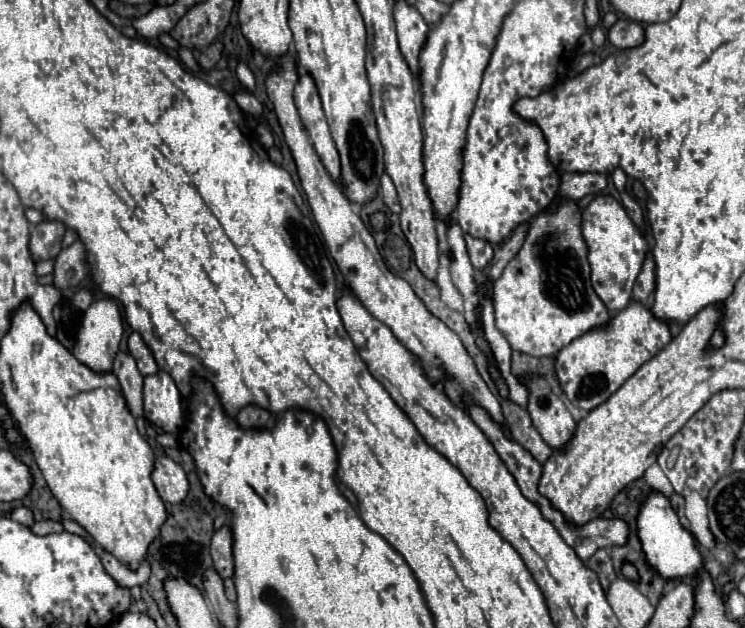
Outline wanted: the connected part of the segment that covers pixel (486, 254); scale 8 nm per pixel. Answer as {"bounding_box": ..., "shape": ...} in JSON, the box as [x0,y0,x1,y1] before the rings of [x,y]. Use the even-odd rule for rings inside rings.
{"bounding_box":[466,236,494,270],"shape":[[[466,236],[466,246],[468,246],[468,254],[470,254],[470,260],[472,260],[472,266],[476,270],[486,268],[486,264],[494,256],[492,244],[488,244],[486,240],[478,240],[478,238],[472,238],[472,236]]]}

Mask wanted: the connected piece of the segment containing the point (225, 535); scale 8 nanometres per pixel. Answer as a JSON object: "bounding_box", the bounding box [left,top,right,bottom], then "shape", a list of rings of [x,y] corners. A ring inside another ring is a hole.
{"bounding_box":[210,524,234,578],"shape":[[[224,524],[212,536],[210,554],[214,560],[214,568],[222,578],[230,578],[234,574],[234,558],[232,558],[232,530]]]}

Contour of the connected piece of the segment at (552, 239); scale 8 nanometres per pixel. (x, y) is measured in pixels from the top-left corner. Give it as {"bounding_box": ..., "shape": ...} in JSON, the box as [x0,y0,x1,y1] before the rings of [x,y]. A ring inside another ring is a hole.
{"bounding_box":[494,202,610,358],"shape":[[[560,202],[556,212],[540,212],[530,218],[530,230],[520,252],[514,260],[508,262],[504,274],[494,282],[494,310],[496,310],[496,328],[504,334],[512,350],[542,358],[556,356],[566,344],[584,332],[602,326],[610,320],[610,314],[602,300],[596,296],[590,284],[590,264],[588,248],[582,240],[580,230],[580,208],[576,202]]]}

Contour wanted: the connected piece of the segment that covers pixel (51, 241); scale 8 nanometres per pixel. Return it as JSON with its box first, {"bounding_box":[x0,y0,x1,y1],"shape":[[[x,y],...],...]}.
{"bounding_box":[30,222,64,262],"shape":[[[42,222],[38,224],[30,234],[30,256],[34,262],[40,260],[54,260],[62,248],[62,236],[64,236],[64,224],[62,222]]]}

